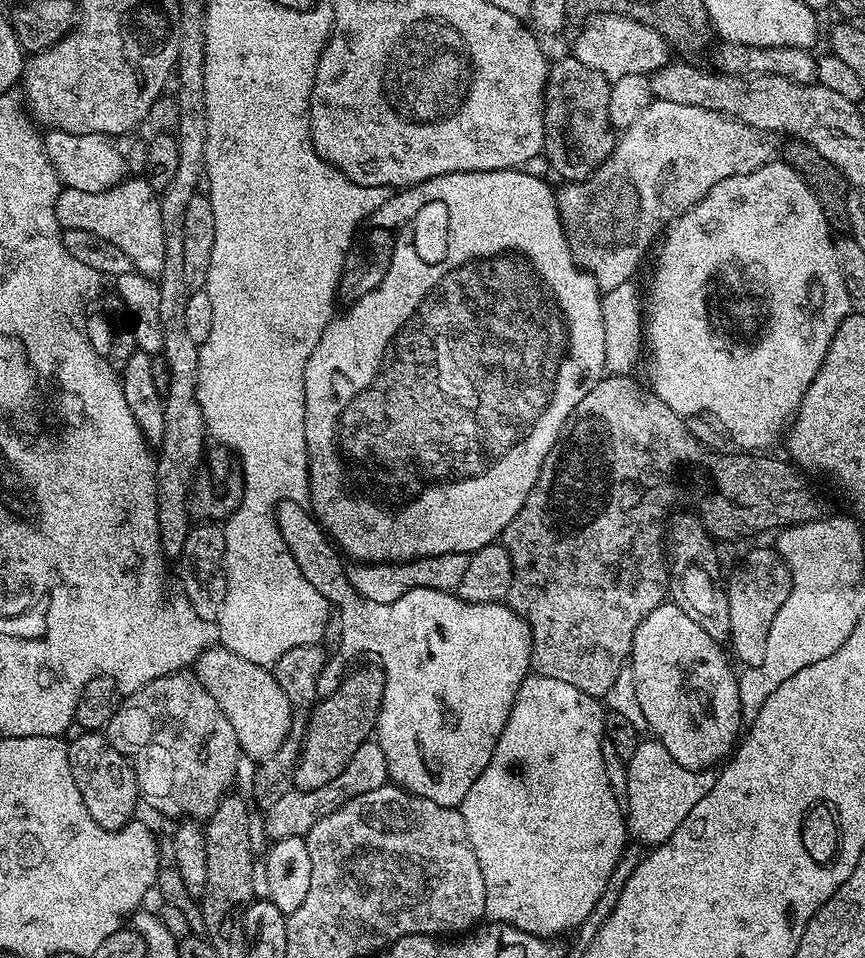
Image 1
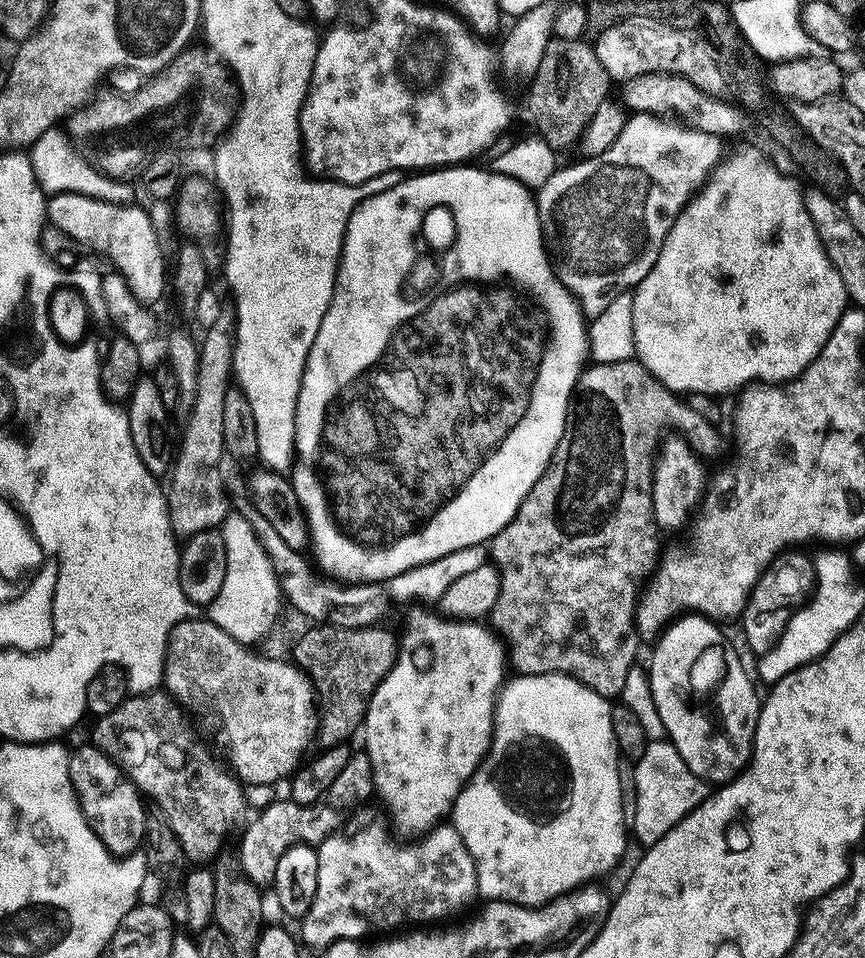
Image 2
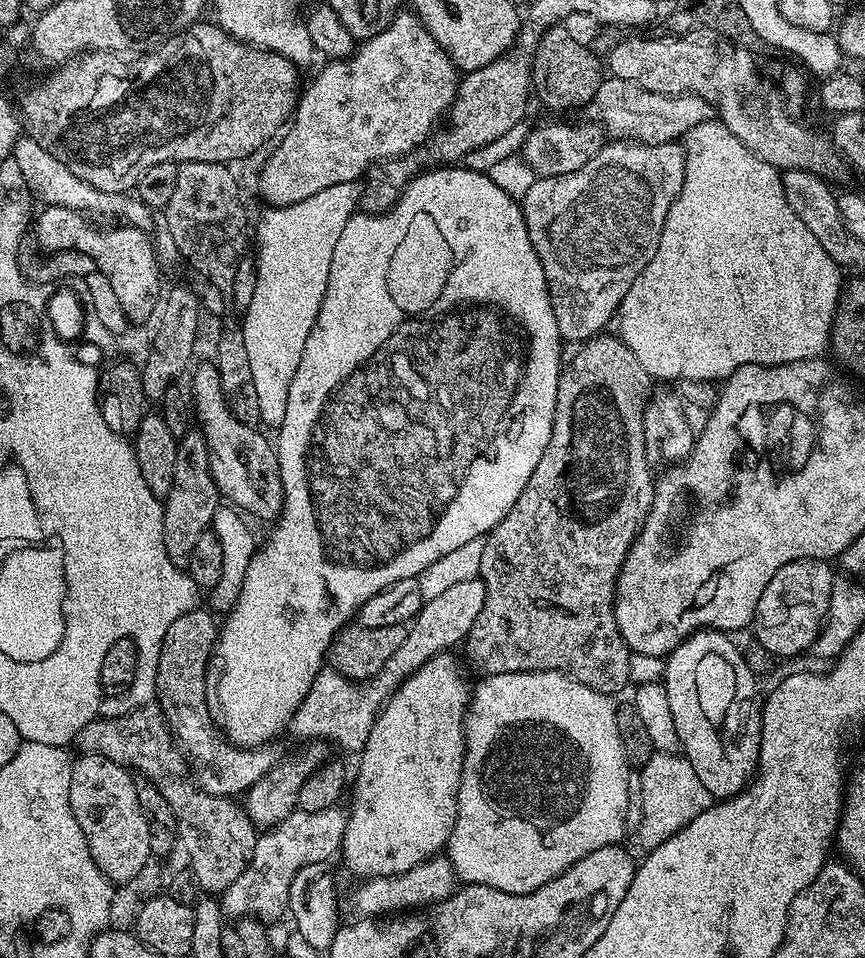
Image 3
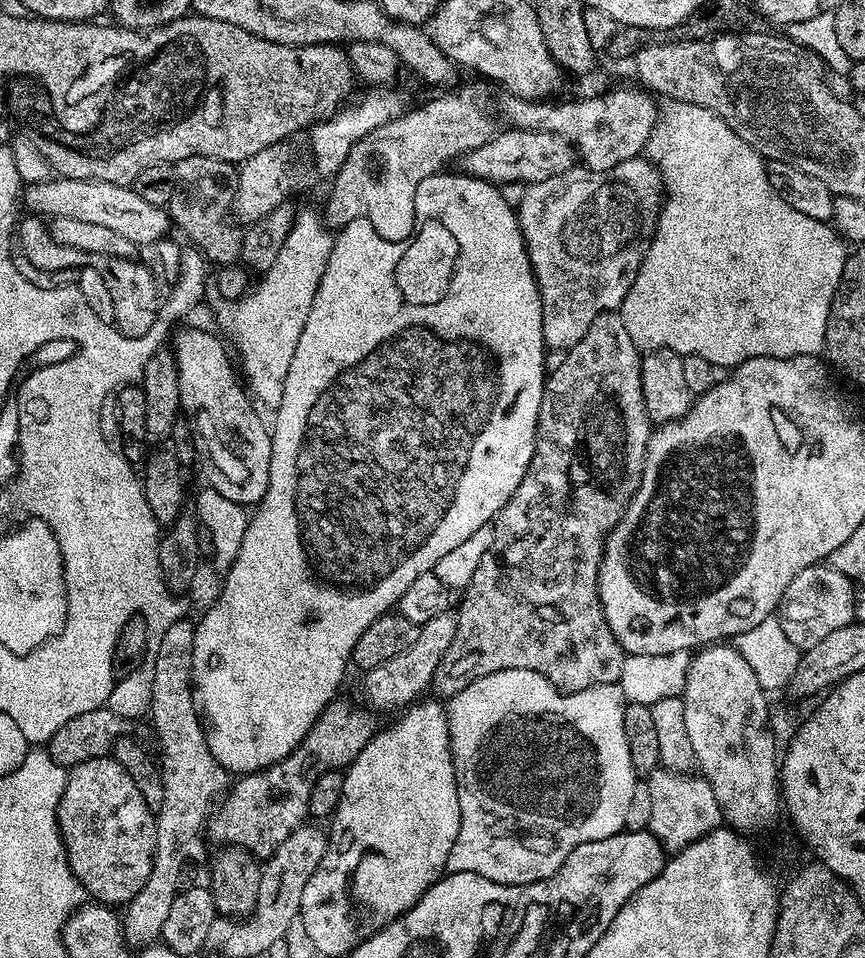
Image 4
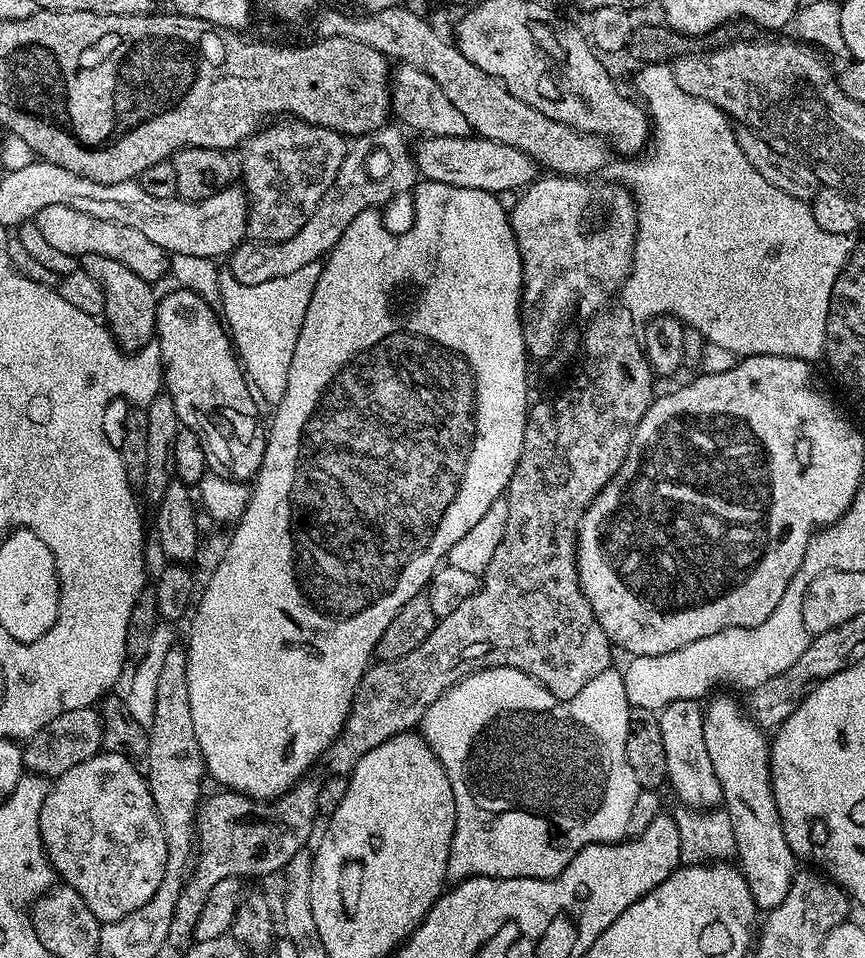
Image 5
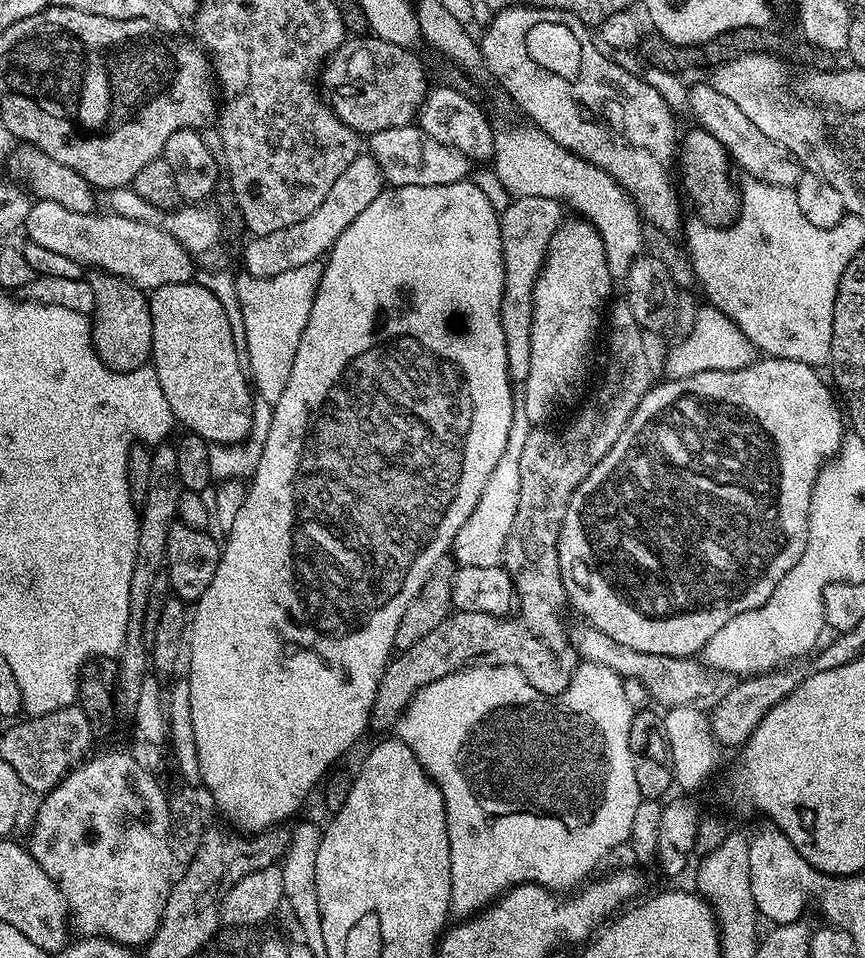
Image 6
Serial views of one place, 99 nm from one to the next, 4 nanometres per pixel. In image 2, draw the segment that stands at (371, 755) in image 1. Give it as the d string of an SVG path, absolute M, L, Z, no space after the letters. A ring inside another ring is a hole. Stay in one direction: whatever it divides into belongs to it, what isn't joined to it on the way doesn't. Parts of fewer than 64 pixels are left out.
M363 750L353 751L350 762L346 762L346 770L342 770L339 780L332 787L330 793L330 801L336 808L331 808L328 802L319 804L295 804L291 798L284 798L277 804L272 804L269 808L264 808L252 821L248 824L248 829L244 832L244 837L240 840L240 853L238 859L240 868L243 869L244 875L257 886L268 886L275 881L276 867L282 858L282 854L286 854L286 850L290 850L295 844L311 844L319 846L327 836L331 836L345 823L344 812L340 808L352 808L359 800L364 800L369 795L373 795L374 785L372 783L372 767L370 766L370 755Z

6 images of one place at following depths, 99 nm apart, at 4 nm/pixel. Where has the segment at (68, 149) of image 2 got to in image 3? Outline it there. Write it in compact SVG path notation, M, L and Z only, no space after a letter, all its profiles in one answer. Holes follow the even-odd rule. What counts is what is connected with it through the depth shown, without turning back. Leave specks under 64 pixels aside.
M24 134L15 142L11 157L14 157L22 173L26 186L35 201L42 201L43 205L60 205L68 209L82 211L86 214L92 212L104 216L121 216L121 221L128 222L129 227L150 232L154 229L153 216L155 211L144 206L143 203L131 193L98 191L89 183L82 182L80 178L64 162L59 162L48 150L43 150L36 139Z

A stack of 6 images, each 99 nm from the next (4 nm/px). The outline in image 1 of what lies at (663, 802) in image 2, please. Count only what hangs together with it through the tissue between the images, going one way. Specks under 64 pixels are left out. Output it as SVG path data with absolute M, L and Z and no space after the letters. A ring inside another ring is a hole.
M641 742L634 750L634 758L626 762L628 768L628 804L632 807L632 828L636 832L649 832L653 845L666 842L682 818L702 802L702 798L714 786L716 772L705 770L691 772L688 768L678 766L674 758L658 742Z

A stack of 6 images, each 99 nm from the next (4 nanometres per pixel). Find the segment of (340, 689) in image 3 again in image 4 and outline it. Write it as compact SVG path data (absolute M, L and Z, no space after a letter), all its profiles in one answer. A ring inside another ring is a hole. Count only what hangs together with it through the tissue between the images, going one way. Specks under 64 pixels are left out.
M452 610L440 612L425 624L419 625L414 642L410 642L410 646L406 646L402 654L394 654L394 658L363 673L364 696L369 700L367 703L380 713L388 712L391 708L403 710L417 698L423 697L429 691L434 670L438 670L438 662L442 662L442 654L450 650L450 642L454 642L455 633L456 612Z

